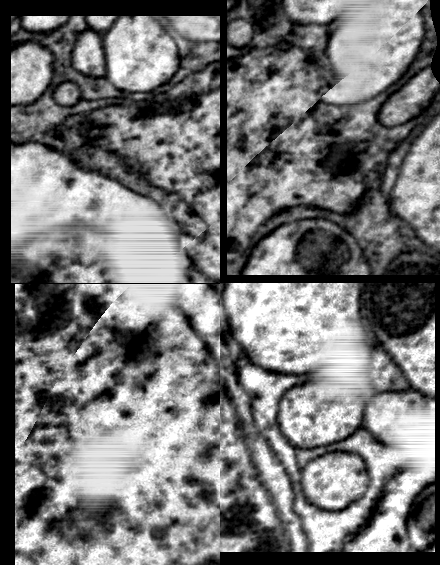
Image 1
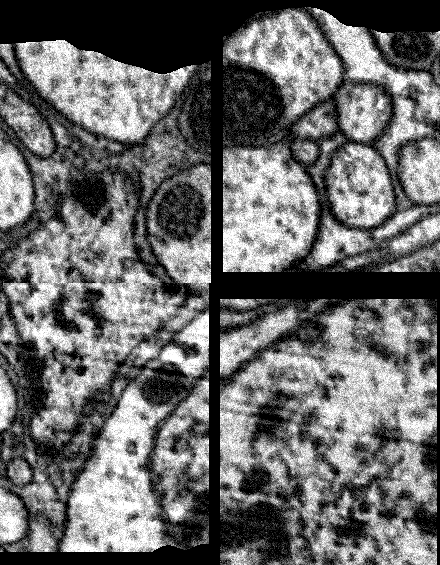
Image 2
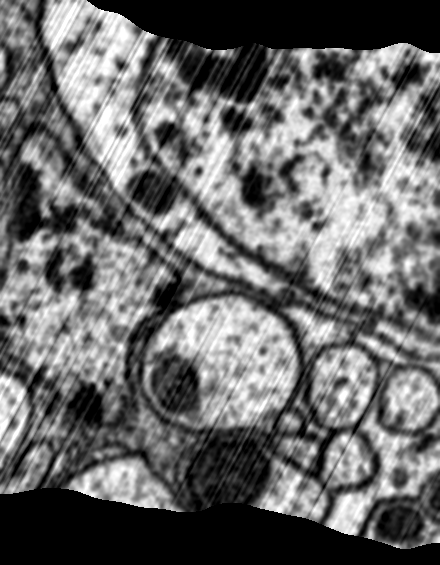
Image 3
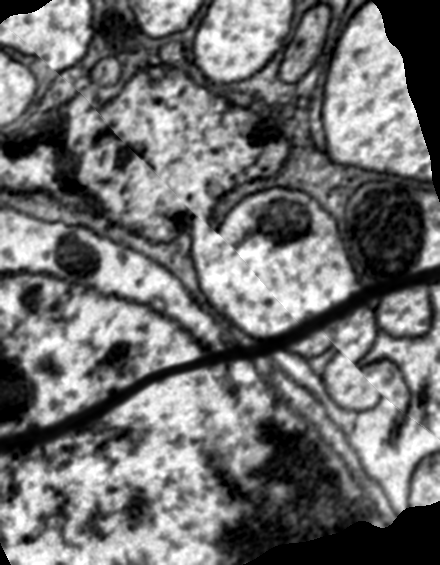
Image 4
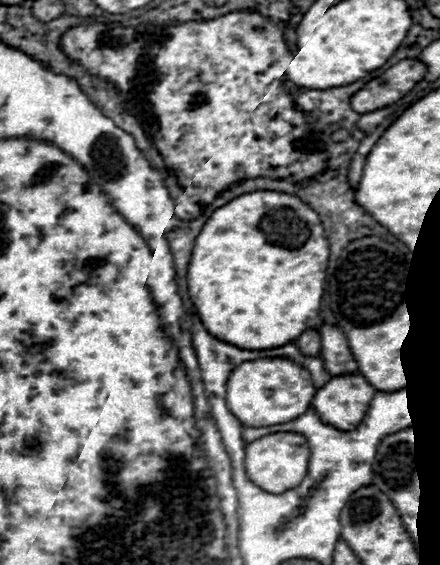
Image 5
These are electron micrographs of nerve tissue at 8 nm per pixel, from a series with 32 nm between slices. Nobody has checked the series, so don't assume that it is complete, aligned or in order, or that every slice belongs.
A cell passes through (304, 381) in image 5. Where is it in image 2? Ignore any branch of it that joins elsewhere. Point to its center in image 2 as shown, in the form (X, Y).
(361, 194)

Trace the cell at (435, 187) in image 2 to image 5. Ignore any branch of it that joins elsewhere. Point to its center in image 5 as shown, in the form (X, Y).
(276, 463)

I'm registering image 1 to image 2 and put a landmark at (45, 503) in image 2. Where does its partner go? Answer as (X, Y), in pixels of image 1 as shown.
(38, 119)

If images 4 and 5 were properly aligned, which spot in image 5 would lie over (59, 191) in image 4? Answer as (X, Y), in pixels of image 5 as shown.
(125, 95)

